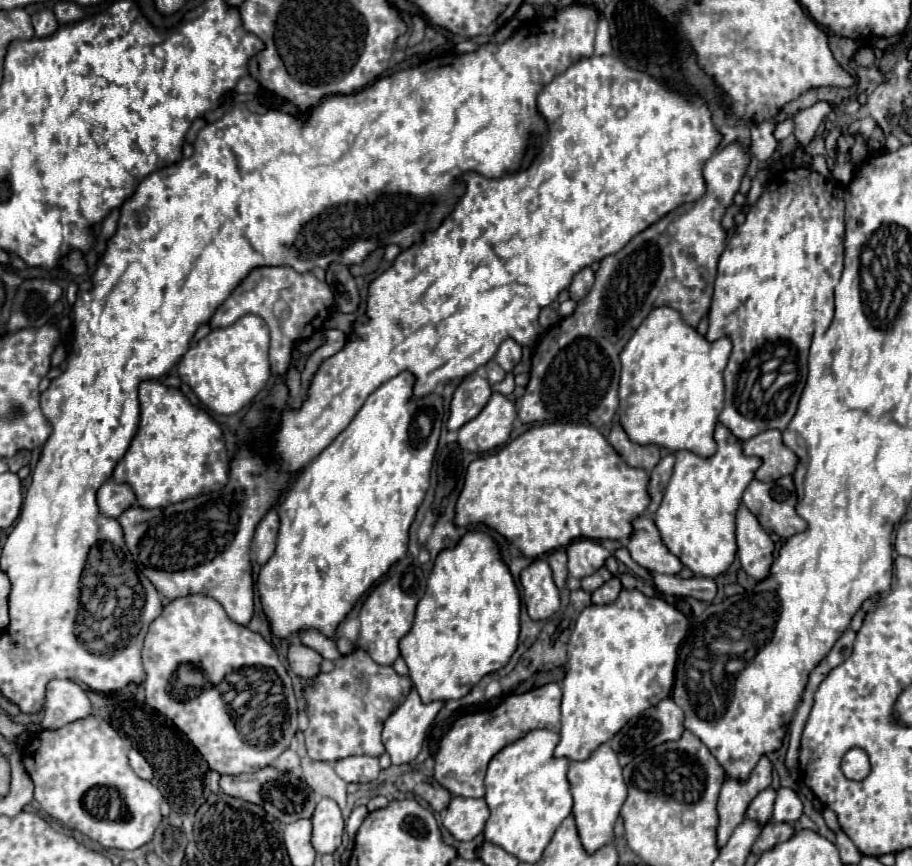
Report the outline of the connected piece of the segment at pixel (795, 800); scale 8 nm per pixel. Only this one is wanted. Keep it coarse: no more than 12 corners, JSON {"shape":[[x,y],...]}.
{"shape":[[780,788],[774,822],[796,822],[802,800],[790,788]]}

